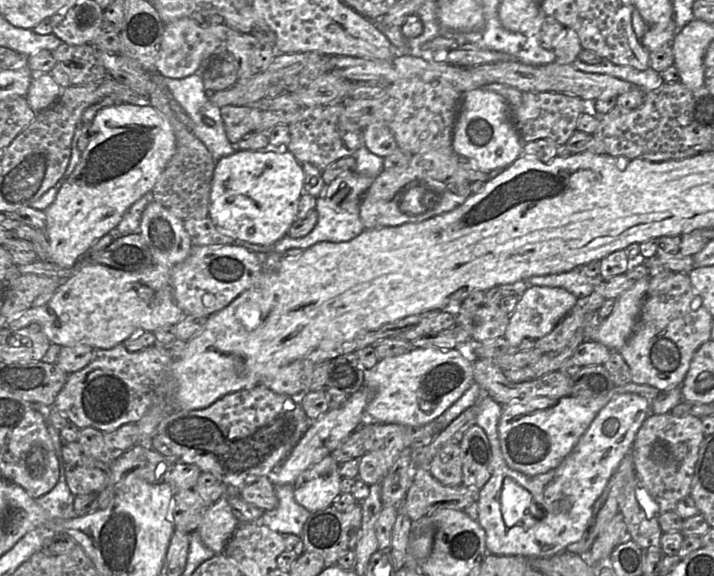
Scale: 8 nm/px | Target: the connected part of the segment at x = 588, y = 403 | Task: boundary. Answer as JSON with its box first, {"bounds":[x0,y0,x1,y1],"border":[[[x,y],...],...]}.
{"bounds":[498,382,661,475],"border":[[[630,382],[615,386],[607,394],[582,399],[574,396],[561,398],[538,397],[527,402],[503,406],[498,423],[501,451],[507,465],[527,475],[540,475],[557,468],[571,453],[597,413],[615,397],[634,393],[653,399],[661,392],[653,386]]]}

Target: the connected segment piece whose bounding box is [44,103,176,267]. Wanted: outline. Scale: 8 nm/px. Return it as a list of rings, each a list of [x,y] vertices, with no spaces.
[[[118,103],[113,106],[105,107],[96,113],[91,122],[89,141],[87,147],[82,152],[80,160],[68,179],[63,183],[59,189],[52,204],[44,210],[46,213],[46,235],[48,237],[48,256],[49,260],[62,267],[73,267],[81,258],[85,257],[92,245],[102,236],[113,232],[121,221],[127,209],[144,194],[151,192],[156,184],[159,176],[165,169],[167,163],[176,151],[176,139],[172,131],[171,125],[167,118],[152,105],[132,105]]]

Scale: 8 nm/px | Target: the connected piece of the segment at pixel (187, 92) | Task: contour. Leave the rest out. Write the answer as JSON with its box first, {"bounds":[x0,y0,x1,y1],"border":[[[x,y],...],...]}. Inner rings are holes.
{"bounds":[164,73,239,162],"border":[[[195,73],[182,79],[164,77],[164,82],[172,98],[190,117],[192,121],[192,133],[203,142],[215,162],[239,150],[228,140],[221,116],[221,108],[212,103],[206,96],[203,79],[200,73]]]}

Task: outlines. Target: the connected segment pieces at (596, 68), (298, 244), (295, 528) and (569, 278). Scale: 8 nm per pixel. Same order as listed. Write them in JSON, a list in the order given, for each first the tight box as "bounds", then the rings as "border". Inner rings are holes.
[{"bounds":[572,58,663,93],"border":[[[578,58],[574,60],[572,65],[583,72],[607,74],[631,82],[644,90],[645,93],[658,88],[663,83],[662,73],[651,67],[640,71],[631,66],[616,65],[609,60],[603,60],[599,64],[592,65]]]},{"bounds":[235,187,365,255],"border":[[[326,187],[316,198],[315,210],[318,212],[318,221],[308,235],[301,238],[284,236],[273,246],[258,245],[242,240],[235,240],[235,244],[255,253],[265,252],[268,254],[274,251],[282,255],[288,249],[302,248],[305,250],[321,241],[345,242],[355,238],[365,230],[359,216],[359,206],[344,212],[336,212],[325,201]]]},{"bounds":[250,484,312,536],"border":[[[292,484],[274,485],[274,490],[279,501],[277,508],[264,511],[261,517],[250,523],[266,525],[282,535],[300,536],[312,513],[297,503]]]},{"bounds":[525,268,594,299],"border":[[[582,268],[559,274],[532,276],[525,281],[532,286],[563,288],[578,299],[584,298],[594,291],[591,279],[583,273]]]}]

